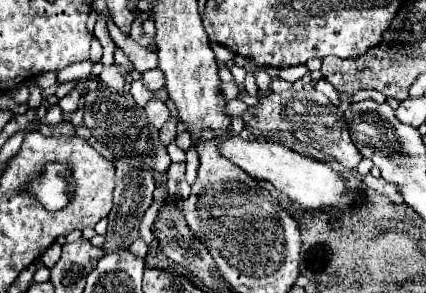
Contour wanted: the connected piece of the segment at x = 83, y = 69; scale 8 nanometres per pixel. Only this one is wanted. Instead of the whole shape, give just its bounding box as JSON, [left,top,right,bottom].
[57,60,93,84]

